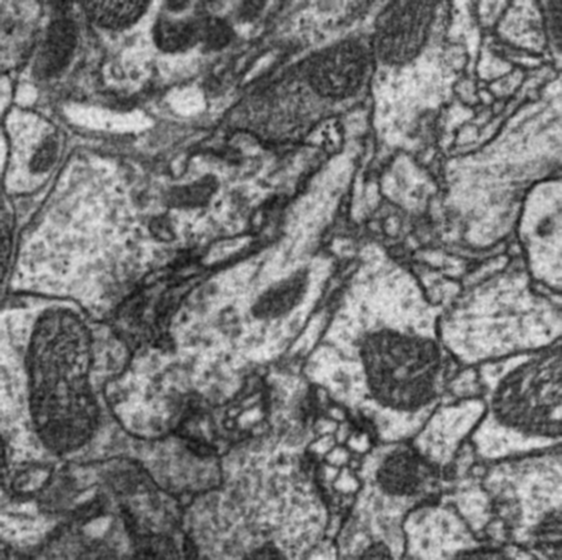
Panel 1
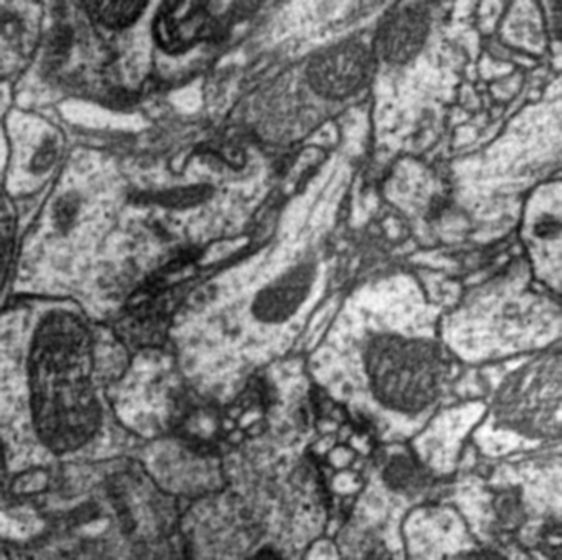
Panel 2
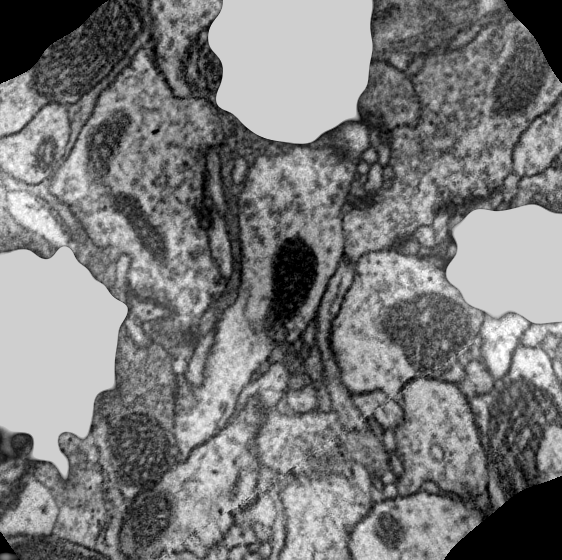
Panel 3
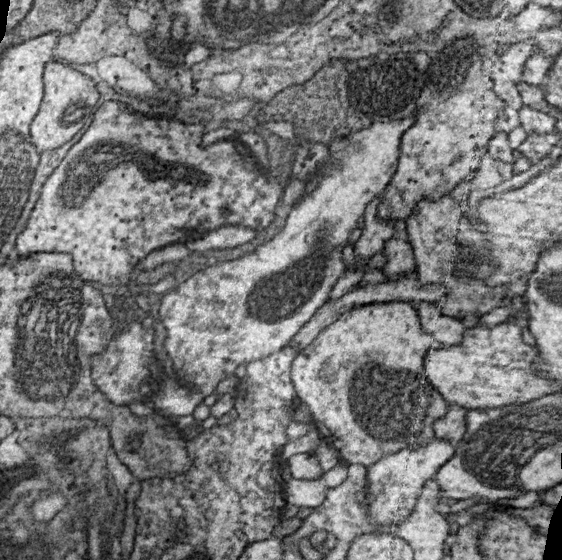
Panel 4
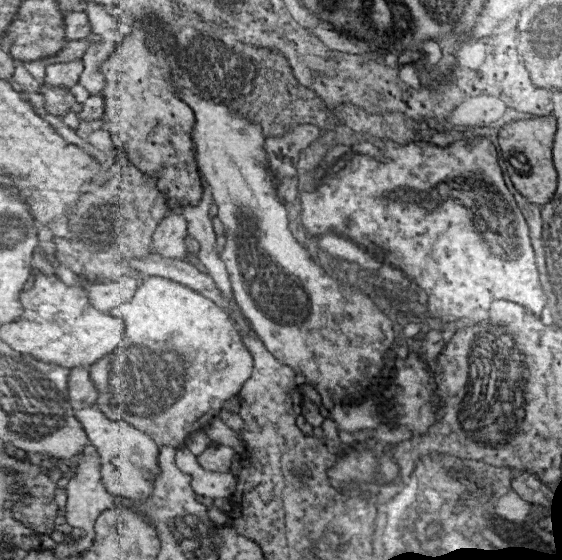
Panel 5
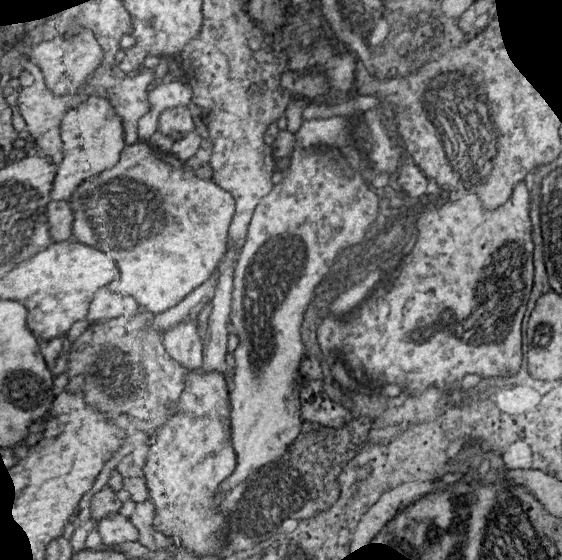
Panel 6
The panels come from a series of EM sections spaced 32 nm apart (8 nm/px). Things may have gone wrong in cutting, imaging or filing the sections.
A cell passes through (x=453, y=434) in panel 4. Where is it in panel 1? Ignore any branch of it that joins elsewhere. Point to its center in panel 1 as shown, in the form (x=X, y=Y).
(x=464, y=385)

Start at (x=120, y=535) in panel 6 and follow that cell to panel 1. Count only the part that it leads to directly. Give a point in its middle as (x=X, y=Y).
(x=491, y=65)

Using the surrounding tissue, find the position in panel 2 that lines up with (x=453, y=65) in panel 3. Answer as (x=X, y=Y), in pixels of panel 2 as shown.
(x=202, y=545)

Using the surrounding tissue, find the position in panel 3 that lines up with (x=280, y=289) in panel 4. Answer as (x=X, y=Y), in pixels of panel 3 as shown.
(x=288, y=276)

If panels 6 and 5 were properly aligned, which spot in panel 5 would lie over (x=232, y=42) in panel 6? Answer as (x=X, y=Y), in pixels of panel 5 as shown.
(x=288, y=523)

